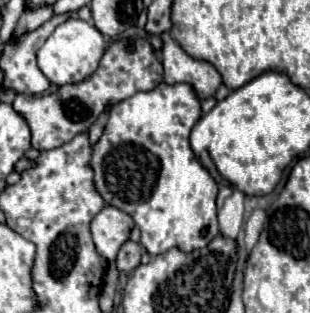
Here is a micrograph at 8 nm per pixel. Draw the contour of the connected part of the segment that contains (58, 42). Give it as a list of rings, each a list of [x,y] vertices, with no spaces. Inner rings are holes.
[[[70,18],[64,24],[60,24],[44,42],[44,46],[38,50],[38,68],[56,86],[78,84],[94,74],[104,54],[104,48],[106,48],[104,38],[92,24],[80,18]]]

